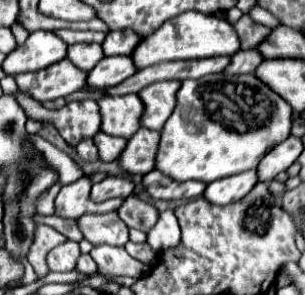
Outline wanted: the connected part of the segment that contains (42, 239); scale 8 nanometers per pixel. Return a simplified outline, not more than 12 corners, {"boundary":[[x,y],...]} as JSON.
{"boundary":[[47,225],[35,229],[29,263],[41,277],[47,273],[45,255],[65,243],[59,231]]}

